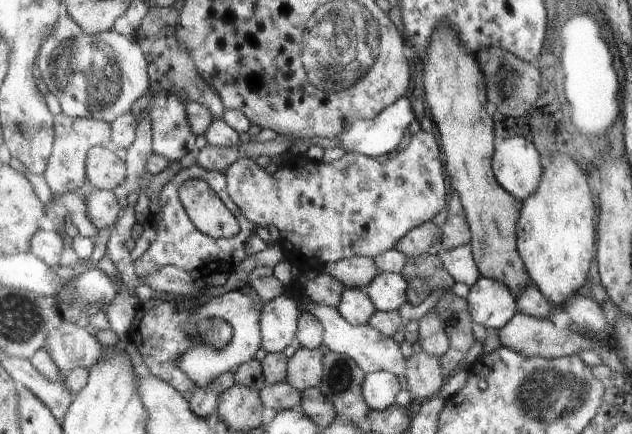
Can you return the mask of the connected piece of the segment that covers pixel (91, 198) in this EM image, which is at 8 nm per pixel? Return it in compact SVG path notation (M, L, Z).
M91 188L84 195L87 218L101 230L115 223L119 217L119 205L112 191Z

